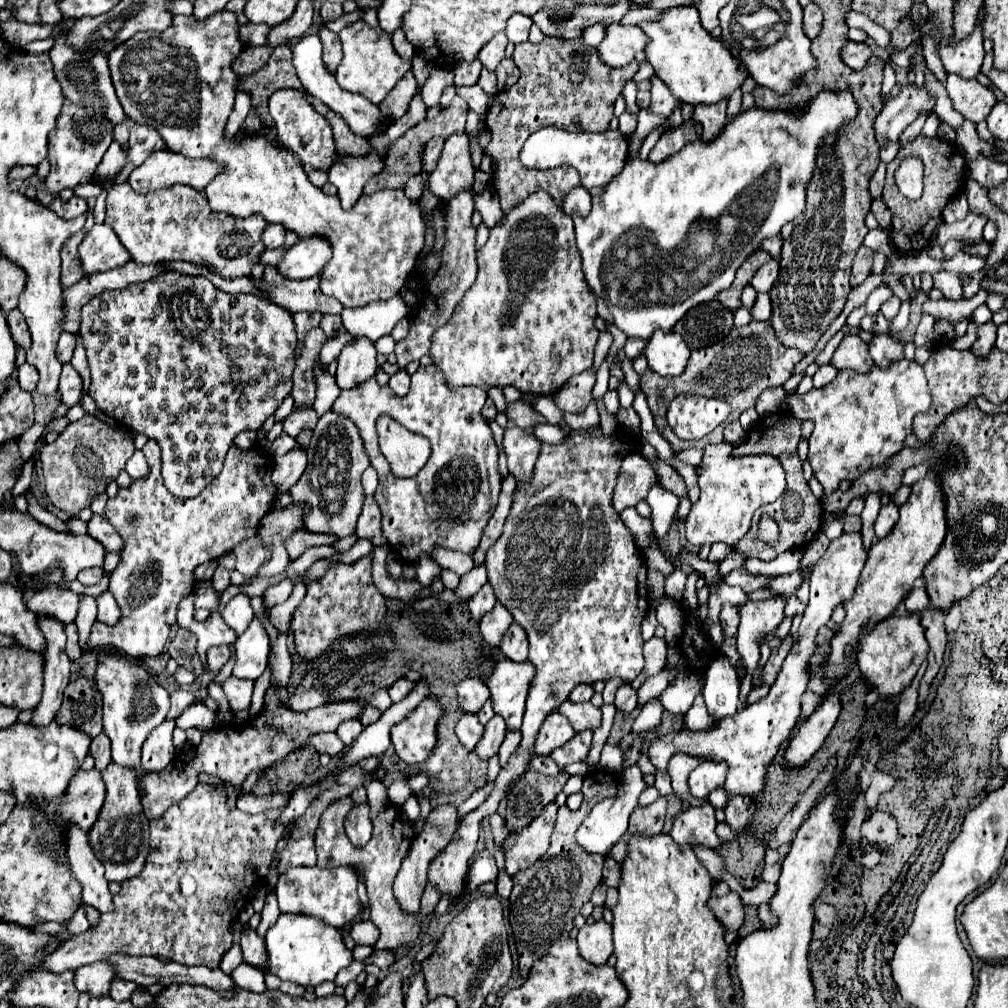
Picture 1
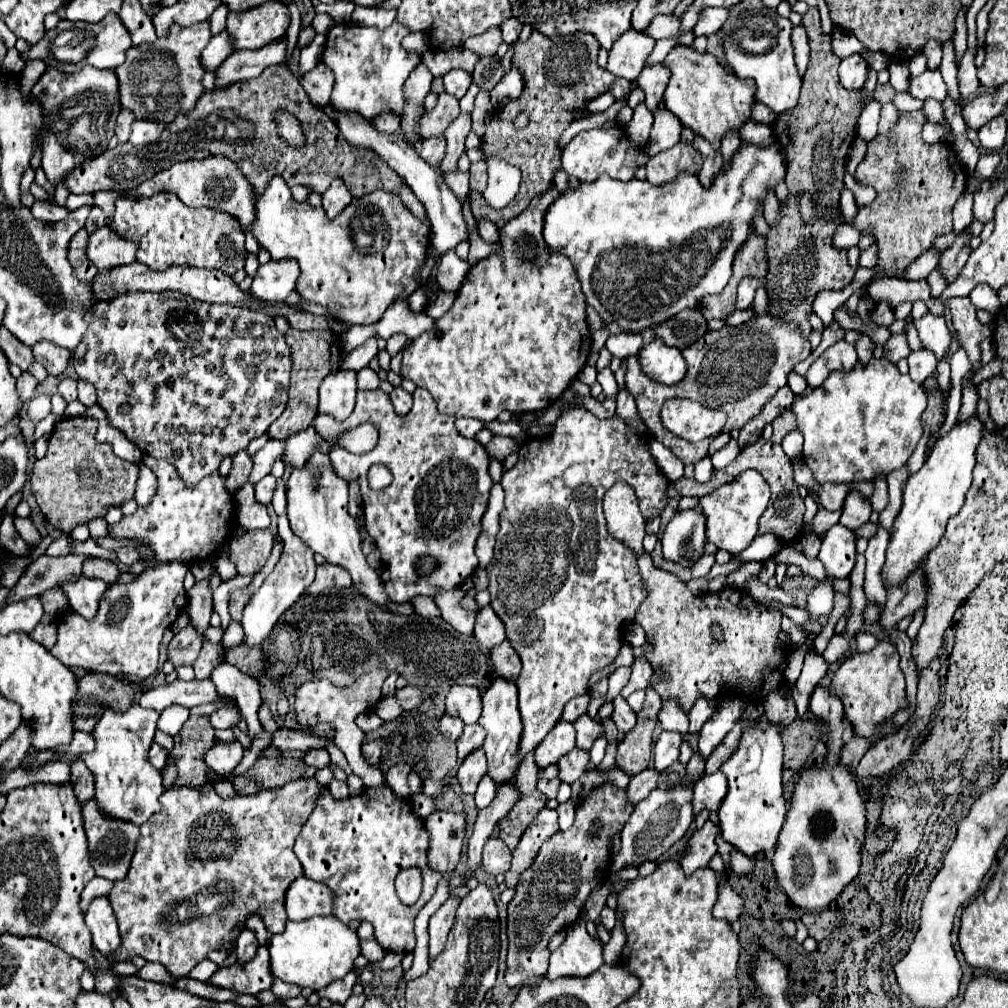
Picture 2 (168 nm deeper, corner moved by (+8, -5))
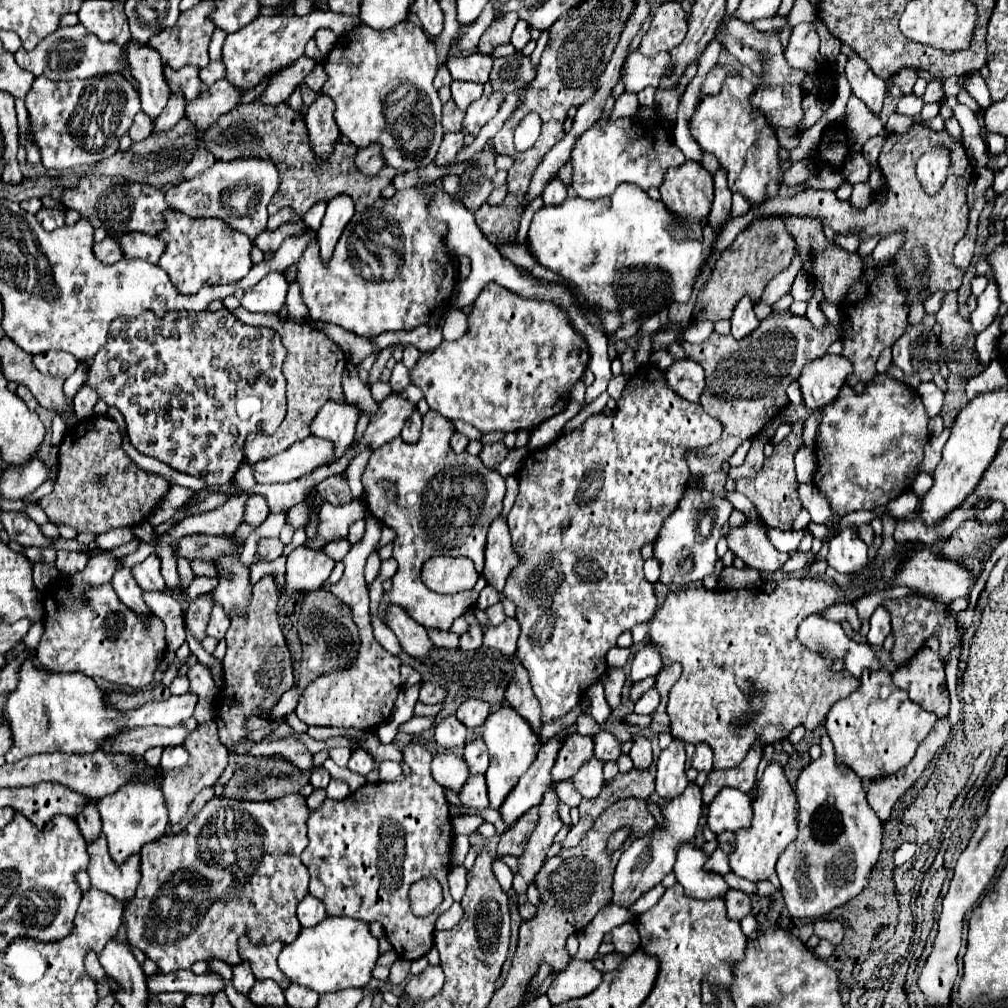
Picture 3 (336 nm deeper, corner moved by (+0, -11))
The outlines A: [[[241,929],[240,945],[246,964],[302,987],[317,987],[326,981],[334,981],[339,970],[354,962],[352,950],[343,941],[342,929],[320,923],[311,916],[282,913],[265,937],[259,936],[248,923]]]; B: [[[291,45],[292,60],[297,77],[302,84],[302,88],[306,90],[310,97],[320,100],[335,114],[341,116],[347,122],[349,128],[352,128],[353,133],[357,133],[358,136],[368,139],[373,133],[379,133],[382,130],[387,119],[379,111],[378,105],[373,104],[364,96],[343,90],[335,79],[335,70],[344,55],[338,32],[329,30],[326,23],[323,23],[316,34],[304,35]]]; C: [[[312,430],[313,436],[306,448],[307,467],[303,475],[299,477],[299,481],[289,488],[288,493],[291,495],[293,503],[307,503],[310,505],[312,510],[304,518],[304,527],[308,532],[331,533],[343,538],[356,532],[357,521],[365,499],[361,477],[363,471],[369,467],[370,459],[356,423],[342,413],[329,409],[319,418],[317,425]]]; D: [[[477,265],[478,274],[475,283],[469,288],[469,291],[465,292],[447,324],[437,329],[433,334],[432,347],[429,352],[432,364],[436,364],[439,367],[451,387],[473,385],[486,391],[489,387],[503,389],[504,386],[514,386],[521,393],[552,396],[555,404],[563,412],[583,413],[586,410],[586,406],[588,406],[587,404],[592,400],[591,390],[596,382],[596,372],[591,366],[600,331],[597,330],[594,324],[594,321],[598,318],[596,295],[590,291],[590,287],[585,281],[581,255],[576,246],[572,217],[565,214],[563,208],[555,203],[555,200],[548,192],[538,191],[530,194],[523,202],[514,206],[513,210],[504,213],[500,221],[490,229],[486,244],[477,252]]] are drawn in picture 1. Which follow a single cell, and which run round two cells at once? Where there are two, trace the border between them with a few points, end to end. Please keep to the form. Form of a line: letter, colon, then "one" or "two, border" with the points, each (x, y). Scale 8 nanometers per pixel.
A: two, border (264, 937), (265, 953), (265, 968)
B: two, border (316, 34), (322, 45), (324, 64), (333, 73)
C: one
D: two, border (590, 368), (588, 367), (573, 375), (552, 396)

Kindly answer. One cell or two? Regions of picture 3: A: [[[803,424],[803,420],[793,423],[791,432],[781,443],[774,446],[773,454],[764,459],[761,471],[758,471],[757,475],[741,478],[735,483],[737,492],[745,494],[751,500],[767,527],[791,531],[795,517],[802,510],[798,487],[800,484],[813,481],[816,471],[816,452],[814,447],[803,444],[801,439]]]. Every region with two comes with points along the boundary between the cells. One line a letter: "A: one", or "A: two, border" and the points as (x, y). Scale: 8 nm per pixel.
A: two, border (802, 443), (796, 449), (793, 456), (795, 478), (799, 484)

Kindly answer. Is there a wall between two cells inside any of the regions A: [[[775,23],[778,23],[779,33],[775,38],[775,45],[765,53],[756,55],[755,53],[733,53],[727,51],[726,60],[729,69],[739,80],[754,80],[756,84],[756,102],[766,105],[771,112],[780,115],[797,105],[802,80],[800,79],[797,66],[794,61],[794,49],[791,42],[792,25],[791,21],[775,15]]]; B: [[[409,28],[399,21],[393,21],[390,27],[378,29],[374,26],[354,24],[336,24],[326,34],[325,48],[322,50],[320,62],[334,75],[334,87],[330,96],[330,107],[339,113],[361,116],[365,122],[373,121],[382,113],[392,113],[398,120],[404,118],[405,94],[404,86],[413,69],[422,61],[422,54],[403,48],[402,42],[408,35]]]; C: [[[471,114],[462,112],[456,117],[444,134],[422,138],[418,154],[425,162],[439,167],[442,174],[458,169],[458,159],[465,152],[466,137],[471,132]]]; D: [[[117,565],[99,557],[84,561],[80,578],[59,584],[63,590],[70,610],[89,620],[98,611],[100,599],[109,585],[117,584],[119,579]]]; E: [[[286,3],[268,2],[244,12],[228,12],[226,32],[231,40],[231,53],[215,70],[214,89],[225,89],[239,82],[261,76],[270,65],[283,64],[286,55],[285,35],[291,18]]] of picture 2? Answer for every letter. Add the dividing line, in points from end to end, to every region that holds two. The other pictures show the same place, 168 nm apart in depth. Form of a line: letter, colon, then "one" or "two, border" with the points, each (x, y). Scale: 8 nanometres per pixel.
A: one
B: one
C: two, border (444, 134), (445, 153), (439, 166)
D: two, border (82, 574), (98, 577), (107, 586)
E: two, border (284, 39), (254, 50), (244, 49), (234, 52)

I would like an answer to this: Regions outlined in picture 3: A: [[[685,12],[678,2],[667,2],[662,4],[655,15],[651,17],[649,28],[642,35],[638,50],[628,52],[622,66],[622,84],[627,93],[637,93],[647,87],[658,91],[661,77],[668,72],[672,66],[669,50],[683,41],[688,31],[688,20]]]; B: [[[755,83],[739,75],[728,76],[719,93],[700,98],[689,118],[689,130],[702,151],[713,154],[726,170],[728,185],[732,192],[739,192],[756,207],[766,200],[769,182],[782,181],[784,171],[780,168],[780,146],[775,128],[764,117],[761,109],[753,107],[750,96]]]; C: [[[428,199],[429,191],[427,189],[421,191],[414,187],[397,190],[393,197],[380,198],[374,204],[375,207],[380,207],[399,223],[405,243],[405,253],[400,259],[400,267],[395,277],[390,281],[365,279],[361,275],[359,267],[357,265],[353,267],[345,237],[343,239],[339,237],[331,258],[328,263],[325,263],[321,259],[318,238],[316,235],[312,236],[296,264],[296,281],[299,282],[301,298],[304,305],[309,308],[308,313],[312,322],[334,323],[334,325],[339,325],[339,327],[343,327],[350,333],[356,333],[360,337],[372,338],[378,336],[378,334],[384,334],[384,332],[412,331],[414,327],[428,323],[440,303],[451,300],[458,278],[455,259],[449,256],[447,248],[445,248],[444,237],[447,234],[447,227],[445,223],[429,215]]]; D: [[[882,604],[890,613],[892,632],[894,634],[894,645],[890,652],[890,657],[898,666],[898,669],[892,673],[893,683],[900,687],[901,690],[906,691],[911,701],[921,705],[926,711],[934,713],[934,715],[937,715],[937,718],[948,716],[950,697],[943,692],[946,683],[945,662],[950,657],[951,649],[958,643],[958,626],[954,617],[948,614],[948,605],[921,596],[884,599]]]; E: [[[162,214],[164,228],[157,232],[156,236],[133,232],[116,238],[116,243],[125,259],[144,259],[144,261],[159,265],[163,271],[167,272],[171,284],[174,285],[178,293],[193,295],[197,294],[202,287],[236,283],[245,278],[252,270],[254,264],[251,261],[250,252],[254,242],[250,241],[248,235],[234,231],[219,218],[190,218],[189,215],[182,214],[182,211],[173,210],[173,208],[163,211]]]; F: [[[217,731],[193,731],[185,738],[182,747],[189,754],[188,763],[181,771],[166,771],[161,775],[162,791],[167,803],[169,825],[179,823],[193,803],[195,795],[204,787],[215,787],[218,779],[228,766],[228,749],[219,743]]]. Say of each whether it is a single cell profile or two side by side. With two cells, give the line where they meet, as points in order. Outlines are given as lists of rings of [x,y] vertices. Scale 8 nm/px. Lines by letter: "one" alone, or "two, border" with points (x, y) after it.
A: two, border (638, 49), (647, 55), (654, 55), (663, 50), (667, 52)
B: one
C: one
D: two, border (944, 663), (939, 654), (939, 639), (933, 634), (906, 661), (898, 666)
E: two, border (155, 237), (164, 244), (164, 249), (156, 263)
F: one

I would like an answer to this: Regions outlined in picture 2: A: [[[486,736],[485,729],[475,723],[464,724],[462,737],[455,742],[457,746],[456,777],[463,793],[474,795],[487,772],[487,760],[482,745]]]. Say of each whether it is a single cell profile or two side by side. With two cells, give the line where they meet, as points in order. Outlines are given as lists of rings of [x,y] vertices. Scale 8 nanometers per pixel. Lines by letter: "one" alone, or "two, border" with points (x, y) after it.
A: two, border (481, 748), (474, 750), (459, 766)

